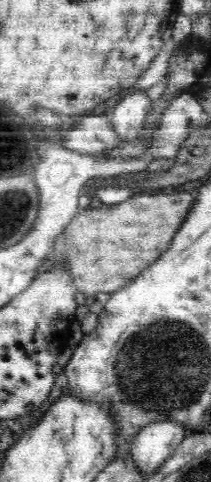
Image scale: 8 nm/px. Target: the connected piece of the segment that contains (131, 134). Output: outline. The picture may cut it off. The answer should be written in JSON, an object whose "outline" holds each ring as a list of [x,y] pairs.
{"outline":[[[145,90],[133,92],[119,100],[110,113],[113,130],[125,142],[133,142],[142,131],[144,119],[152,109],[151,99],[147,99]]]}

